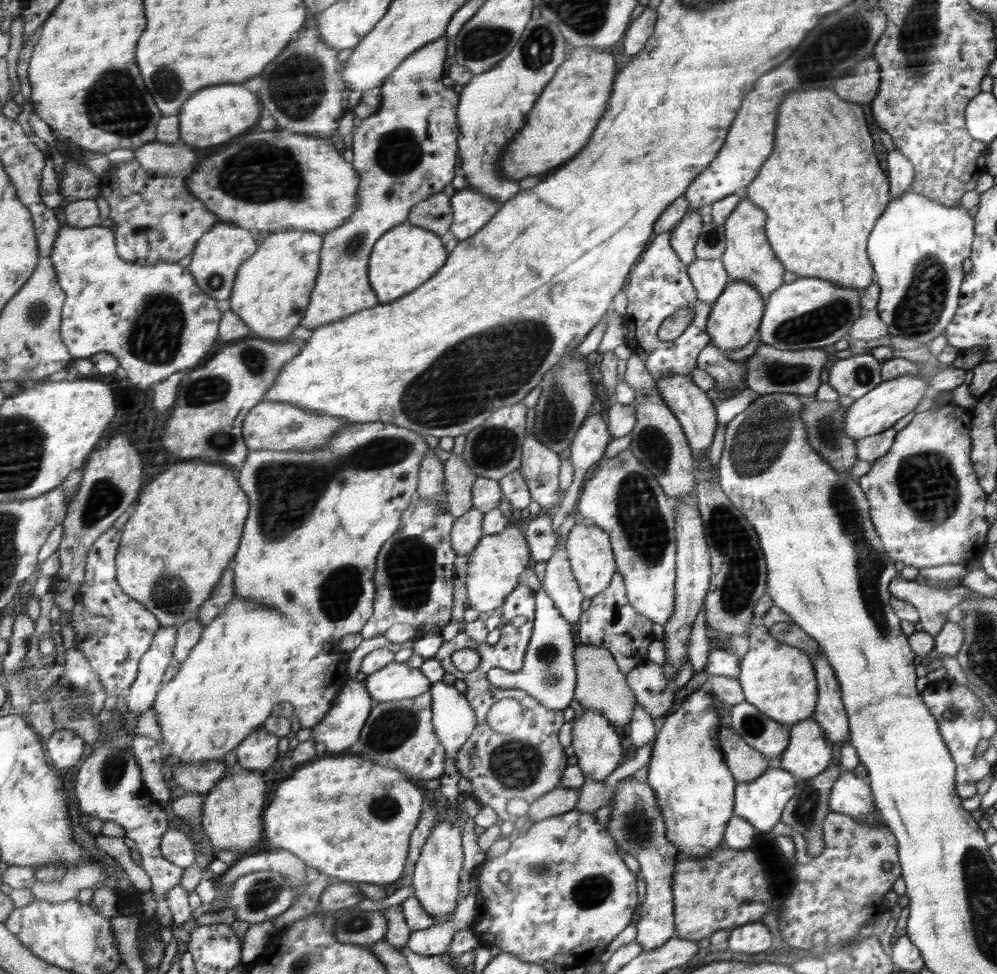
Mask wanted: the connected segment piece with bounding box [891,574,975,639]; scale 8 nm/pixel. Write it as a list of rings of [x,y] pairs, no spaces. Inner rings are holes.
[[[900,574],[891,580],[891,593],[897,599],[915,605],[919,612],[919,629],[931,634],[934,639],[949,622],[948,612],[960,606],[965,598],[975,596],[974,591],[961,584],[940,589],[920,579],[904,579]]]

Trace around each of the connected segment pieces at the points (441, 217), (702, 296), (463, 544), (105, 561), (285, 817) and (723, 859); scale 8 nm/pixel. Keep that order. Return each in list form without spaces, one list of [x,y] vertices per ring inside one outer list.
[[[443,192],[432,195],[411,207],[406,222],[443,235],[448,232],[453,221],[450,201]]]
[[[697,258],[694,263],[687,265],[687,272],[690,274],[691,281],[694,282],[699,299],[712,306],[719,294],[729,284],[721,259]]]
[[[473,508],[460,516],[451,531],[452,549],[456,556],[470,555],[483,537],[482,518],[484,513]]]
[[[120,528],[112,530],[100,537],[95,549],[91,552],[87,564],[87,578],[77,596],[78,602],[71,617],[71,625],[75,630],[75,646],[85,653],[91,666],[99,675],[106,688],[107,696],[126,695],[131,686],[137,681],[144,655],[150,650],[156,634],[162,629],[160,620],[135,598],[124,592],[117,575],[117,557],[123,543],[123,531]]]
[[[324,756],[302,766],[296,770],[296,774],[278,786],[274,800],[269,801],[267,811],[264,812],[264,834],[272,849],[290,850],[308,866],[318,868],[328,876],[340,878],[340,881],[346,883],[384,885],[396,882],[405,871],[410,834],[420,818],[422,800],[424,796],[420,788],[414,786],[414,782],[410,784],[406,774],[400,770],[388,770],[368,762],[358,764],[358,758],[354,756]]]
[[[719,848],[704,858],[684,859],[676,872],[675,929],[681,939],[708,938],[717,930],[732,930],[758,921],[768,912],[768,882],[752,850]]]

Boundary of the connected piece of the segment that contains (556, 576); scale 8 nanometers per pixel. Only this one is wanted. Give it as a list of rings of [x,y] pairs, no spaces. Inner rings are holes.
[[[573,511],[566,515],[565,521],[562,523],[560,528],[557,531],[557,534],[560,535],[560,542],[556,546],[556,552],[554,555],[546,561],[545,564],[545,577],[543,578],[542,589],[546,591],[546,594],[553,600],[555,607],[559,610],[562,618],[568,622],[571,628],[571,632],[578,632],[574,630],[575,625],[578,625],[580,622],[580,616],[582,615],[582,600],[585,599],[585,596],[580,592],[578,583],[574,578],[570,562],[568,560],[568,552],[566,552],[566,538],[571,533],[572,528],[575,524],[575,517]]]

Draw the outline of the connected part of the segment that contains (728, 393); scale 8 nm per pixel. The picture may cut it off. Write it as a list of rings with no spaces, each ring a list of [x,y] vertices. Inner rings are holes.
[[[710,343],[700,351],[696,367],[707,372],[715,380],[714,389],[718,390],[720,398],[732,398],[747,387],[745,364],[728,360],[724,352],[714,344]]]

